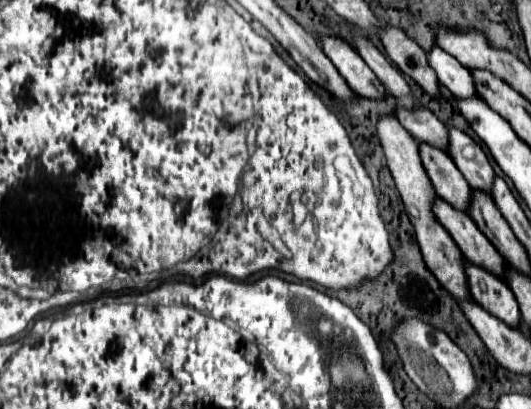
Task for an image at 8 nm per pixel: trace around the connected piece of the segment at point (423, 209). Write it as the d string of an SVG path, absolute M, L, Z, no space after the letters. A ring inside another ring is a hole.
M381 115L379 117L379 121L377 121L377 137L379 137L379 143L383 147L383 153L385 153L385 159L387 159L387 167L391 171L391 177L393 177L393 181L397 185L397 191L399 191L399 195L403 199L407 217L409 217L409 221L415 227L417 243L421 247L425 265L433 271L437 281L453 297L457 297L457 299L469 297L467 281L465 281L465 271L463 271L463 253L459 251L459 247L455 245L451 235L439 225L439 221L431 213L431 203L433 203L435 191L433 191L431 181L429 181L429 177L427 177L427 173L425 173L425 169L421 165L417 141L411 139L411 135L407 135L407 131L403 131L403 127L399 127L399 121L393 115Z

